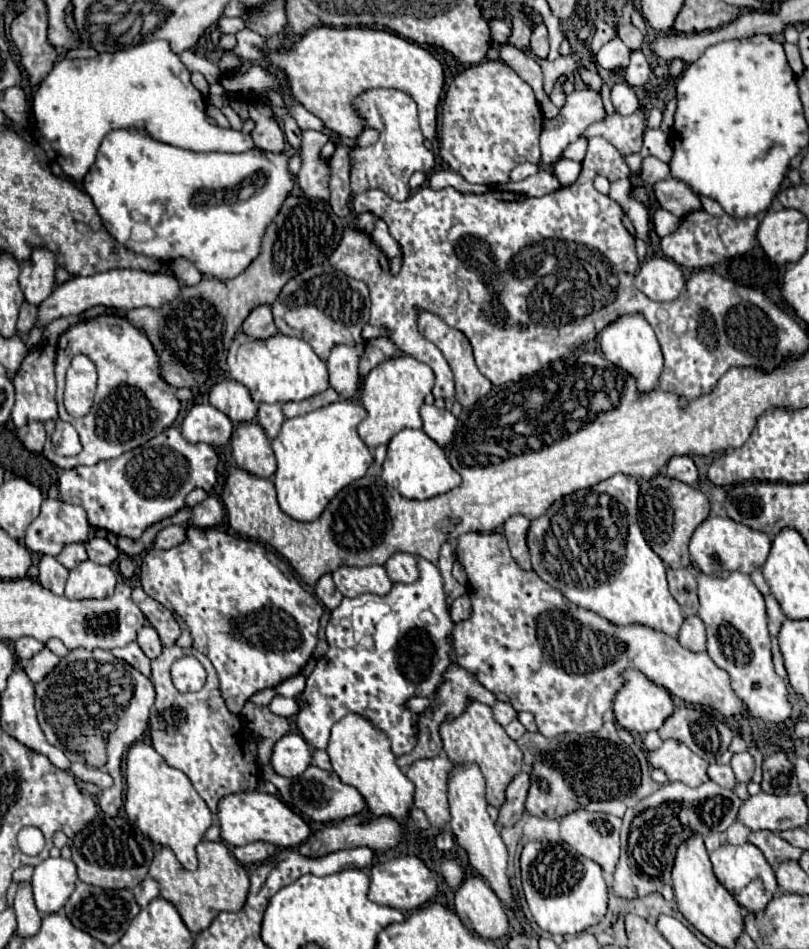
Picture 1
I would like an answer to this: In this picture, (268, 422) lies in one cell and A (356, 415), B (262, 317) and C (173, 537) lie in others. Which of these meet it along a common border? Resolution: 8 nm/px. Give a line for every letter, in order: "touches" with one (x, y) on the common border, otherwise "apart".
A: touches (280, 429)
B: apart
C: apart

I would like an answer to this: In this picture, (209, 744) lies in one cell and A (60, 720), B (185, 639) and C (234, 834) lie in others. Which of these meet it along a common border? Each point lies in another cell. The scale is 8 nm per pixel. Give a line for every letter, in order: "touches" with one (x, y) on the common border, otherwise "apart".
A: touches (153, 703)
B: touches (183, 647)
C: touches (234, 792)

